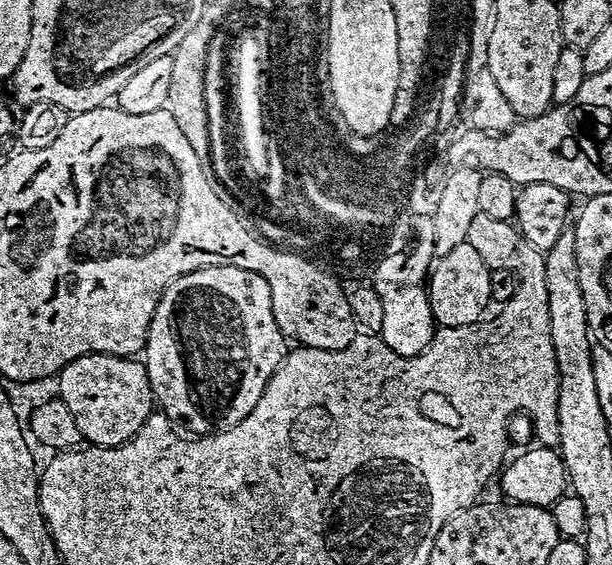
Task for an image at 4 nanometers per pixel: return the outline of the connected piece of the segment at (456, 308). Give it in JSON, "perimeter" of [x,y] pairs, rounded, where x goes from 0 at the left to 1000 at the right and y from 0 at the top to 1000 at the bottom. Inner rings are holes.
{"perimeter":[[[760,425],[708,464],[699,488],[703,549],[721,581],[779,575],[789,566],[788,552],[804,540],[801,480],[791,458]]]}

